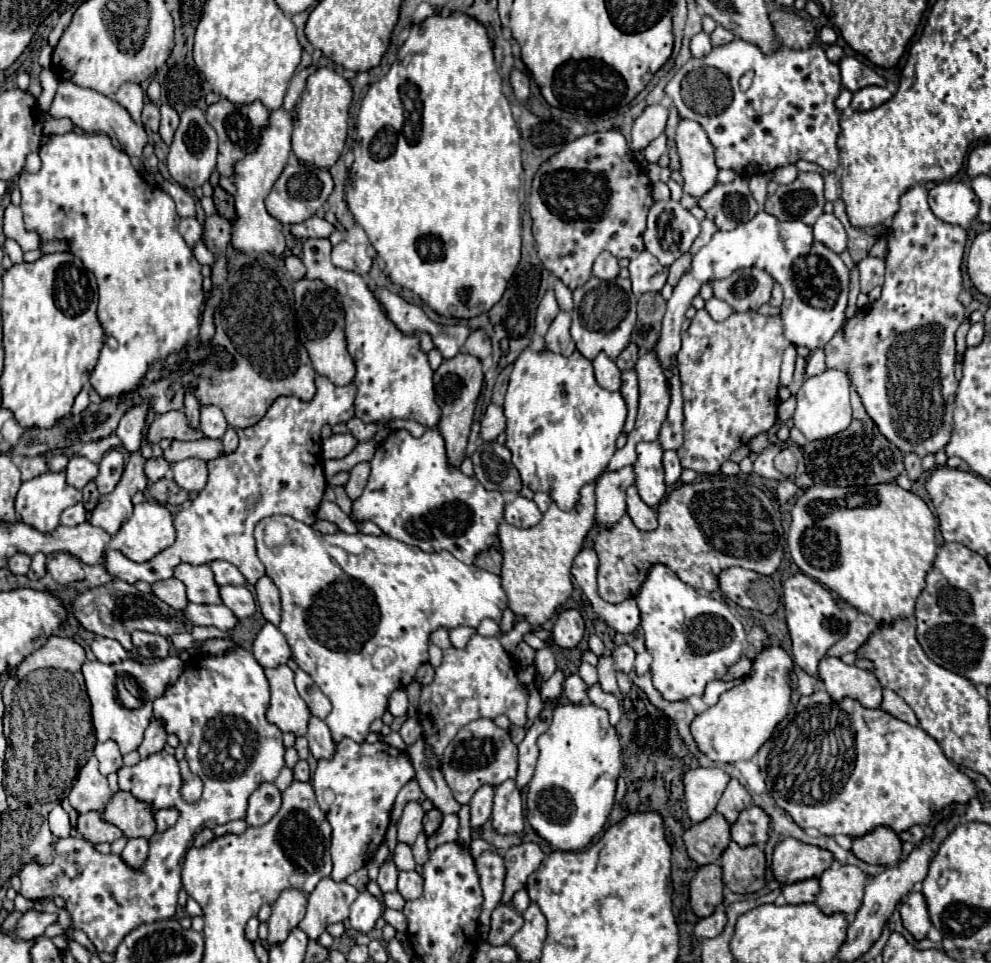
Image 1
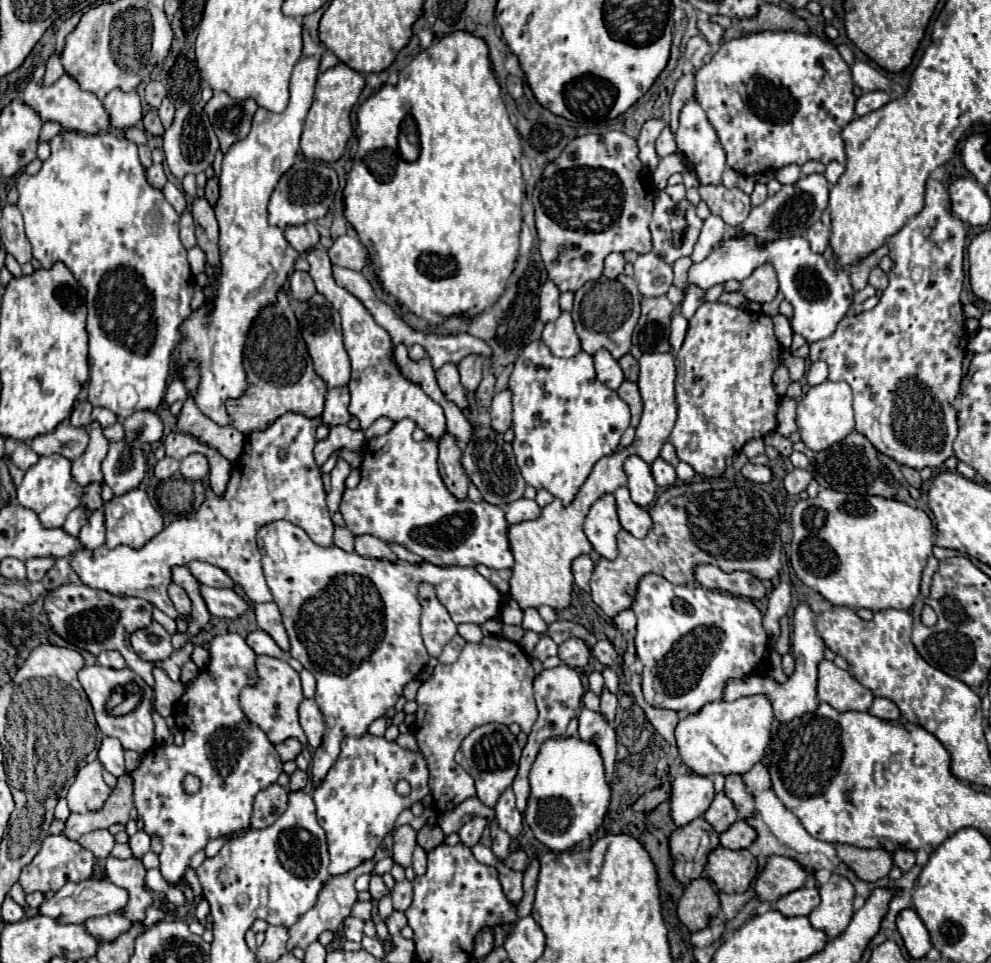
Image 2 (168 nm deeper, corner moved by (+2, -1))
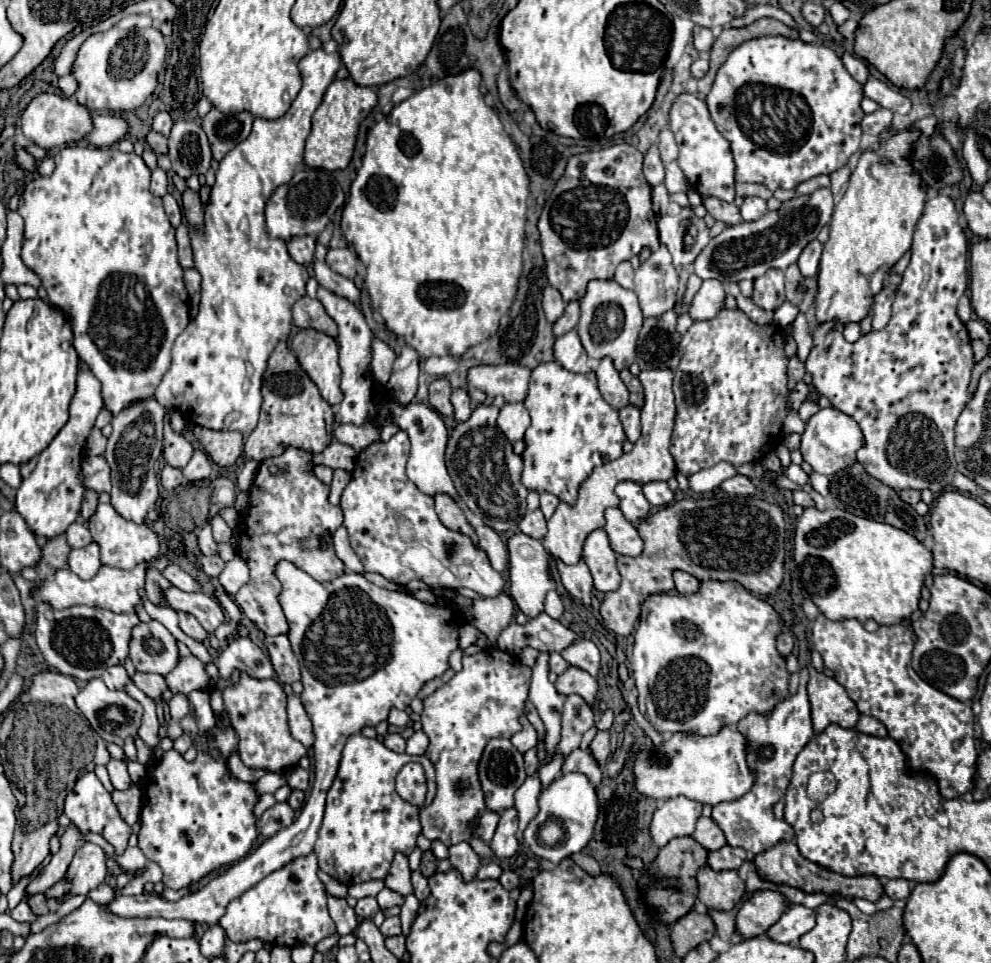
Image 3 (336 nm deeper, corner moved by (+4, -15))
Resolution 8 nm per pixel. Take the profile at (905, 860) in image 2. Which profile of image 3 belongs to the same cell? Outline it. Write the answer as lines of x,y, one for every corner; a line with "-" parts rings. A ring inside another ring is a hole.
881,880
885,894
893,900
905,900
909,896
909,882
907,880

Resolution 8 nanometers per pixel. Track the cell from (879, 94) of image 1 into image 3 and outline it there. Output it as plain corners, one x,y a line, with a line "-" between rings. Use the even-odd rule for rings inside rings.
879,108
879,110
863,116
863,120
861,120
861,130
863,130
865,134
879,136
881,132
887,130
887,126
891,126
891,118
893,118
893,114
891,114
887,108

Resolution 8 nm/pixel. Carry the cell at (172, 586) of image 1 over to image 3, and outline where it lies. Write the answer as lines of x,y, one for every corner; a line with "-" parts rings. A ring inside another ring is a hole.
177,612
177,614
179,614
179,628
187,636
191,636
191,638
195,638
199,642
203,642
207,638
207,632
203,632
203,626
195,620
195,616
187,616
187,612

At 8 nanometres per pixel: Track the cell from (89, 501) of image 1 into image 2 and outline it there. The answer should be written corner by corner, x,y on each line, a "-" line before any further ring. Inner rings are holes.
97,482
93,484
87,484
85,486
85,494
83,494
83,500
81,504
87,508
87,510
99,510
103,506
103,500
101,500
101,486

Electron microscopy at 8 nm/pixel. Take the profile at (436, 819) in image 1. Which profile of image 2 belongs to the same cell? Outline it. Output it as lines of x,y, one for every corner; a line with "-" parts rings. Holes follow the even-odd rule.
423,826
421,832
417,834
417,844
425,850
431,852
433,848
437,848
441,842
445,840
445,834
439,826

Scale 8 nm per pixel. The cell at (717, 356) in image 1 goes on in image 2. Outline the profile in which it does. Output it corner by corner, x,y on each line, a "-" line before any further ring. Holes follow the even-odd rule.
705,302
689,320
687,336
677,352
677,380
675,394
679,418
669,436
679,460
691,464
697,474
721,476
725,472
725,458
741,452
743,444
753,438
763,438
777,428
777,408
781,396
773,386
773,372
781,364
781,344
775,338
771,316
759,318
743,308
733,308
723,302

